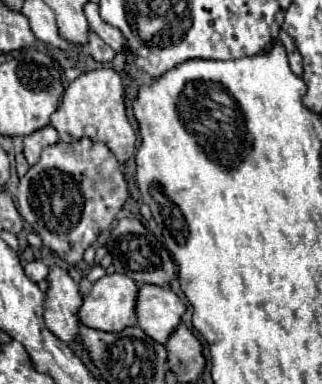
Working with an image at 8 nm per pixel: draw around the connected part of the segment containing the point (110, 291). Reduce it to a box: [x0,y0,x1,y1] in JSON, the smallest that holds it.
[78,274,138,332]

